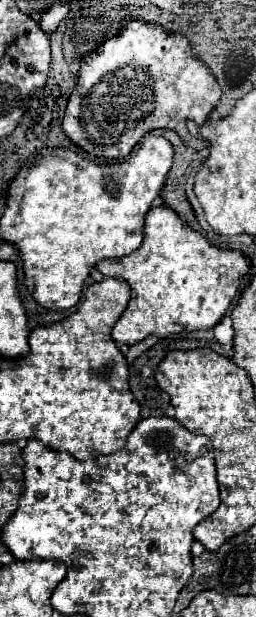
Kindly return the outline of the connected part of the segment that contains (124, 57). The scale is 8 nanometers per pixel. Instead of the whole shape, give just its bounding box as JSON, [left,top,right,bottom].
[63,18,221,160]

